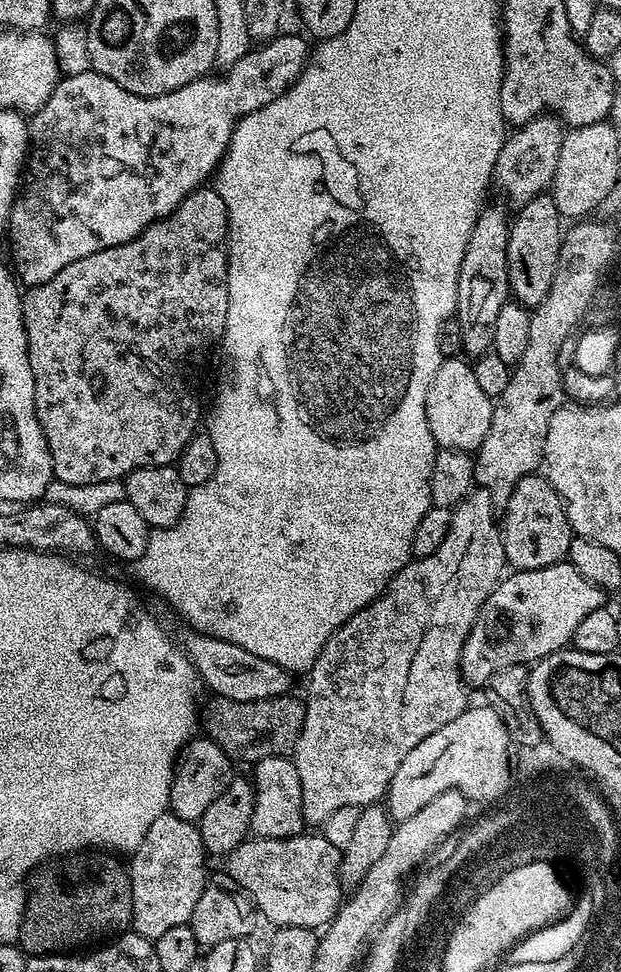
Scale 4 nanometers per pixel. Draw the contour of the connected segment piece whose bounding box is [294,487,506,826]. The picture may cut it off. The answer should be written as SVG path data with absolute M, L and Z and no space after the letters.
M477 487L465 496L461 504L456 505L450 522L450 530L446 530L446 538L442 538L442 546L438 546L438 550L434 550L434 554L409 562L393 580L388 581L383 594L377 600L370 602L362 610L358 610L358 614L351 616L328 639L326 646L322 646L322 654L318 654L318 658L312 663L306 676L308 696L306 695L304 700L304 725L302 734L298 734L294 753L298 778L302 782L302 814L305 825L322 826L333 814L342 810L342 806L354 806L361 809L383 801L390 782L394 778L394 773L397 772L398 766L402 766L406 754L410 754L410 750L414 750L414 746L418 746L418 742L422 742L422 738L430 738L430 734L434 734L434 730L442 730L442 726L446 726L446 722L454 722L454 718L458 718L458 714L462 714L464 709L469 707L469 689L465 685L464 677L460 675L460 651L478 618L481 606L486 602L486 598L490 598L490 594L500 585L505 575L504 537L501 525L498 523L498 505L492 501L486 488Z

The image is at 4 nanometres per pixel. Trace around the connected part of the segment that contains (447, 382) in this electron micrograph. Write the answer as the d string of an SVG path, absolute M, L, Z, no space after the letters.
M441 359L426 394L426 422L430 422L430 434L436 445L475 453L486 438L486 430L490 430L493 403L493 397L487 396L482 386L478 386L478 378L474 378L472 364L467 359Z

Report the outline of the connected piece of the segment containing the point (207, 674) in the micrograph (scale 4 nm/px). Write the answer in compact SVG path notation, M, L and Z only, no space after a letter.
M185 627L184 633L178 636L178 644L188 661L196 668L196 675L209 688L209 693L230 698L234 702L258 702L275 696L287 696L293 691L293 673L288 669L262 658L258 654L250 654L250 650L242 650L234 642L219 640L208 636L205 632L197 632L195 628Z

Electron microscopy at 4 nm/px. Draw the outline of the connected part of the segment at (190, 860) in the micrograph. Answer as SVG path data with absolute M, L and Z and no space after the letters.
M167 810L151 823L142 842L131 853L132 877L131 931L155 942L162 933L174 926L189 923L194 905L202 898L204 887L210 879L210 871L204 865L206 853L199 827L191 820L178 818Z

